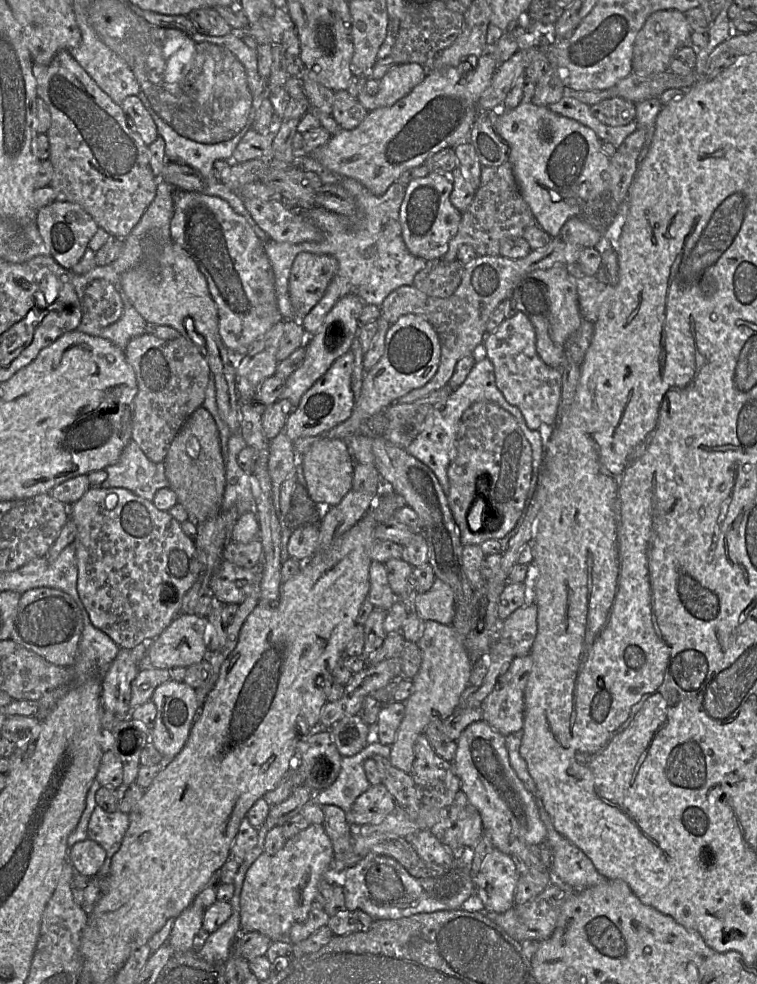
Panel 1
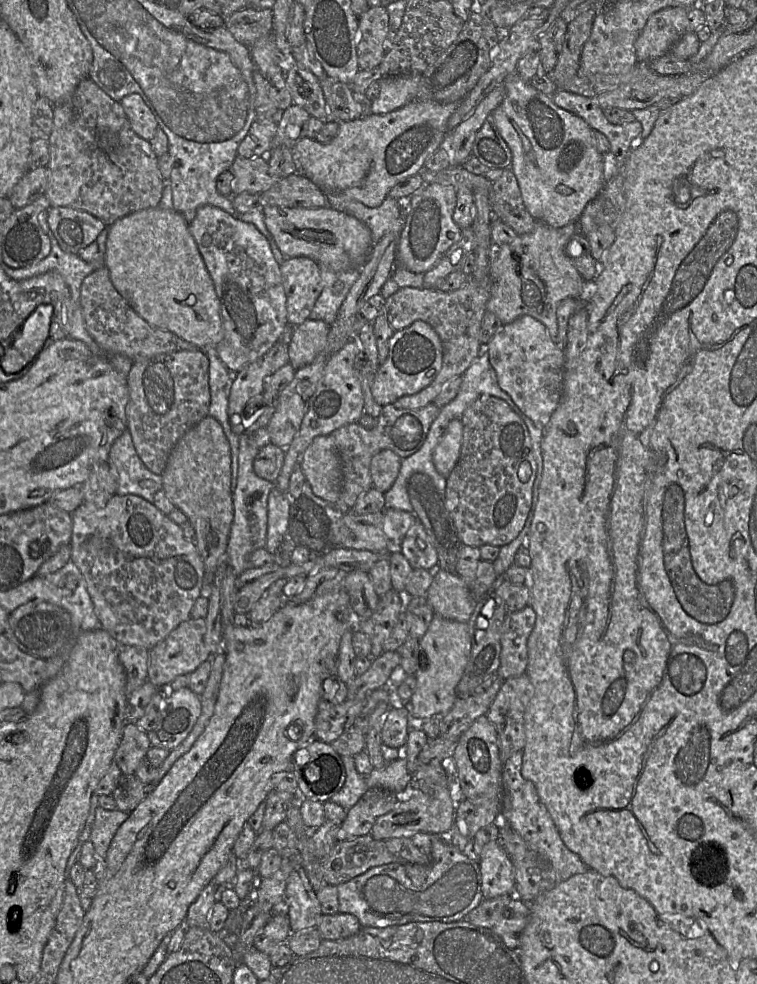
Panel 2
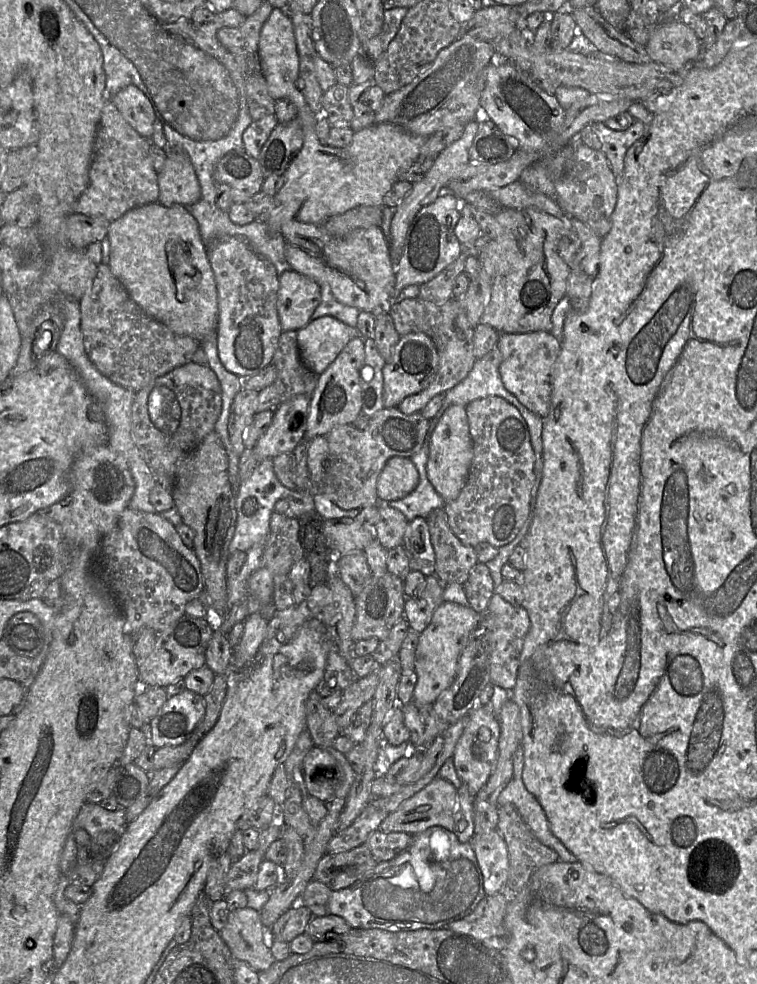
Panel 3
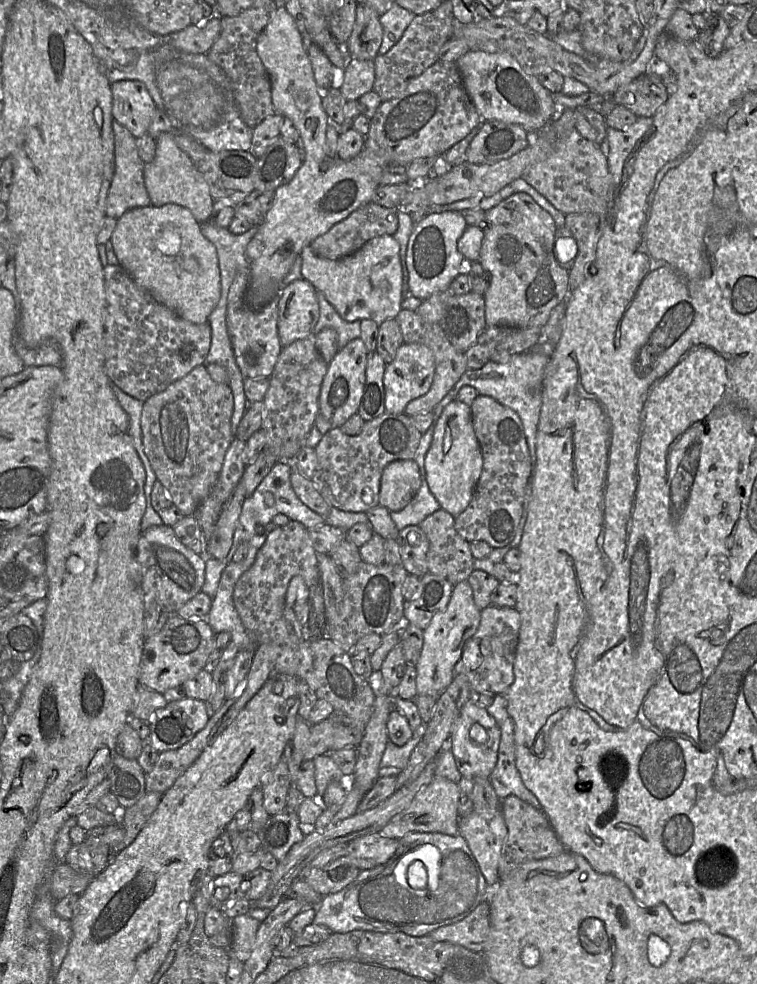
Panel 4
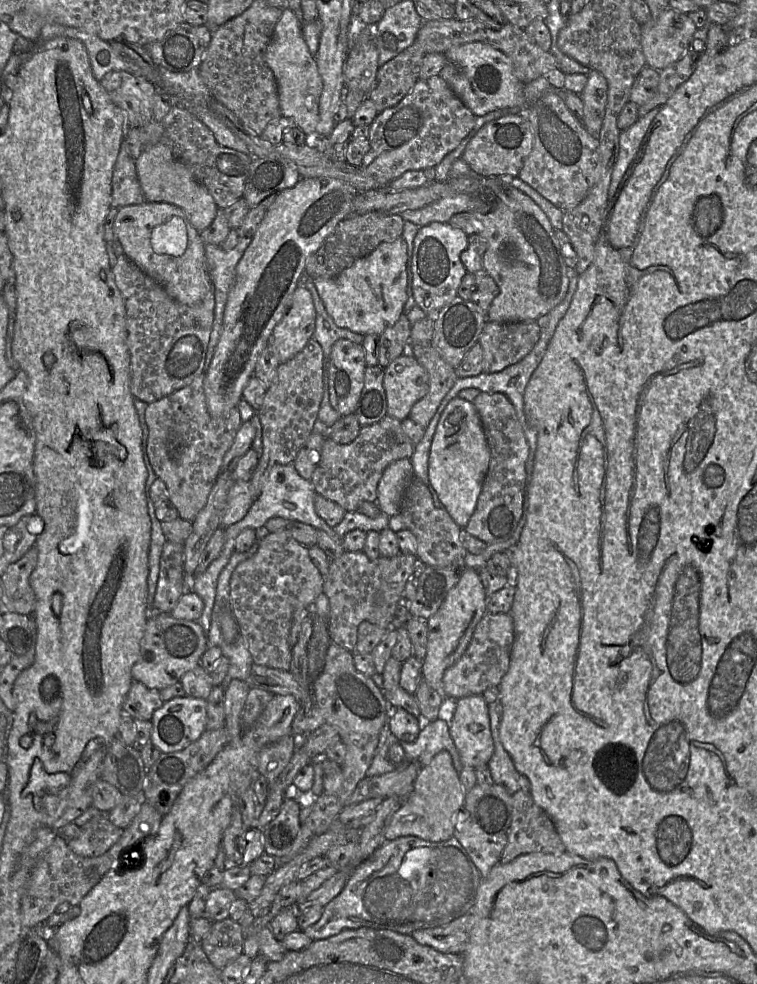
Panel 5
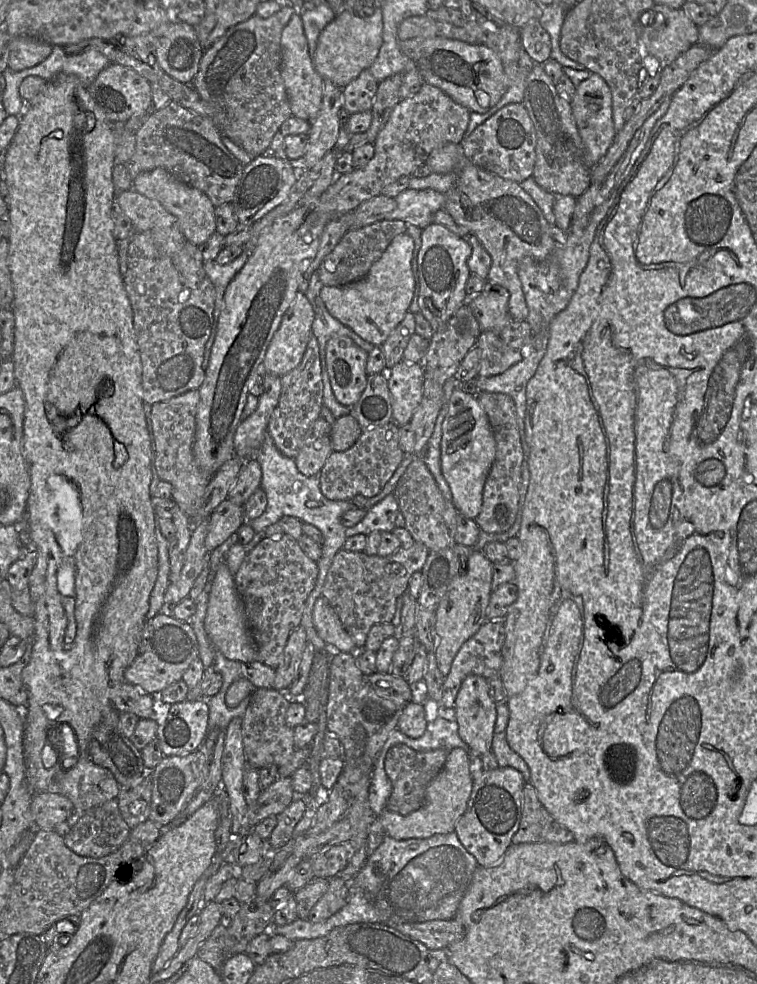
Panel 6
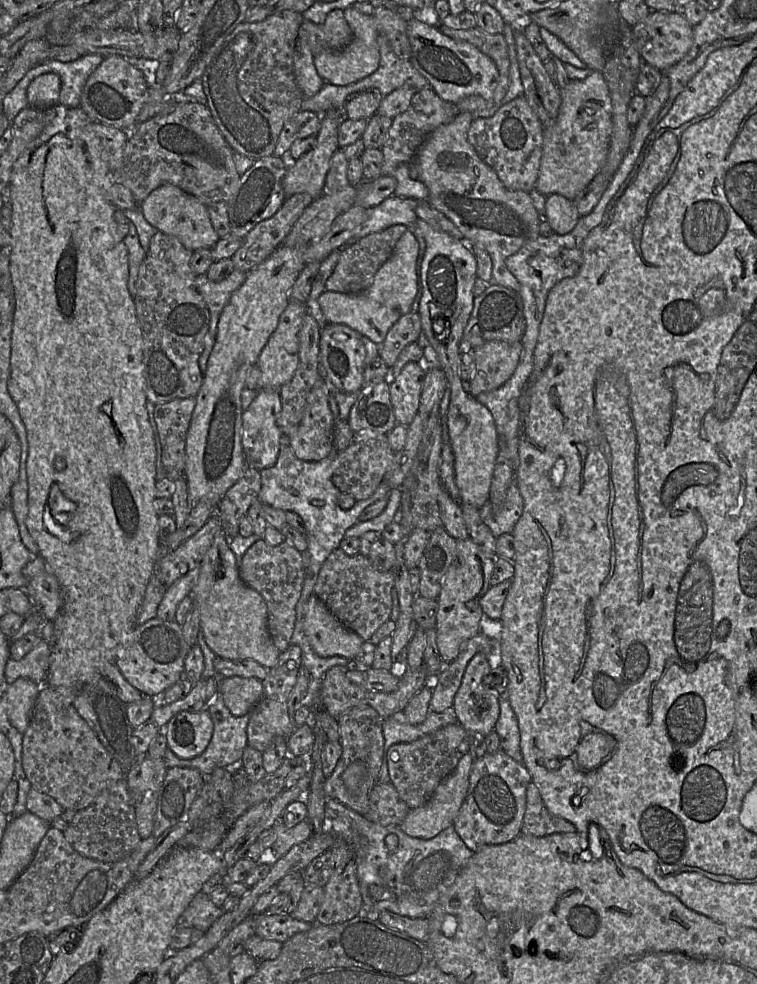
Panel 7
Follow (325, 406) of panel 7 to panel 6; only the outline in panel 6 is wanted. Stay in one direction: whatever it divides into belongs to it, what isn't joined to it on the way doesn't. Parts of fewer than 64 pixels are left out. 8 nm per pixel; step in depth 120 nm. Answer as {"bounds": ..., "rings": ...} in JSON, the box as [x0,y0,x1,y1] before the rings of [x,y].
{"bounds":[294,416,332,477],"rings":[[[319,416],[307,432],[294,458],[297,469],[308,477],[320,473],[332,451],[331,425]]]}

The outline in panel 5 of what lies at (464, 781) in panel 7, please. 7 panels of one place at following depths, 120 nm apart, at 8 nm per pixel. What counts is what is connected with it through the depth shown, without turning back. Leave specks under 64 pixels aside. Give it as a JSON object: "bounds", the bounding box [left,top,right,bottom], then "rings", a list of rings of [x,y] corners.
{"bounds":[385,750,466,842],"rings":[[[446,750],[441,751],[421,769],[412,793],[393,814],[385,832],[386,841],[404,836],[417,836],[439,842],[454,837],[456,821],[466,794],[459,773],[453,765],[451,754]]]}

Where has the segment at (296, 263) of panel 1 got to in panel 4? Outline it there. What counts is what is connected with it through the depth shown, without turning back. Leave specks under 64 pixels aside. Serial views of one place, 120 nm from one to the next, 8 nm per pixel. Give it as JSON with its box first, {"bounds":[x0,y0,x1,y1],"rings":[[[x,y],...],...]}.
{"bounds":[277,278,319,347],"rings":[[[302,278],[280,286],[277,329],[282,347],[313,336],[319,318],[317,293],[313,285]]]}

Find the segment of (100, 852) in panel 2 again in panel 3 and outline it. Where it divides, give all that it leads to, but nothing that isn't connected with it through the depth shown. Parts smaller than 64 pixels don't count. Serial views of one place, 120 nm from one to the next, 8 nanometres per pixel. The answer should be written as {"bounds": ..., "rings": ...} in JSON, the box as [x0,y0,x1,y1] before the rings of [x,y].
{"bounds":[84,804,127,838],"rings":[[[95,804],[84,821],[84,830],[93,838],[100,833],[122,833],[127,826],[126,808],[108,811]]]}

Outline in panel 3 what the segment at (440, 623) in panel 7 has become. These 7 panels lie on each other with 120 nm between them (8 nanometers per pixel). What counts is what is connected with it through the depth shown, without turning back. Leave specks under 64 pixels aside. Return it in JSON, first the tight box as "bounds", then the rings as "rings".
{"bounds":[412,602,479,708],"rings":[[[443,602],[435,610],[430,623],[419,635],[415,652],[414,672],[417,675],[417,682],[413,691],[412,703],[417,708],[433,704],[440,693],[453,683],[460,655],[478,621],[479,614],[469,605]]]}

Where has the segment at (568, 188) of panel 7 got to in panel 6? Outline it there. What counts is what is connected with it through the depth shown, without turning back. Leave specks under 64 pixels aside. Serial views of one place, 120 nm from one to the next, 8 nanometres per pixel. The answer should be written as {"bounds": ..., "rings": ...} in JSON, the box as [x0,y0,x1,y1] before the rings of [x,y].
{"bounds":[570,73,617,168],"rings":[[[591,73],[576,87],[570,105],[584,145],[584,162],[589,168],[593,168],[606,155],[617,133],[613,123],[610,88],[601,76]]]}

